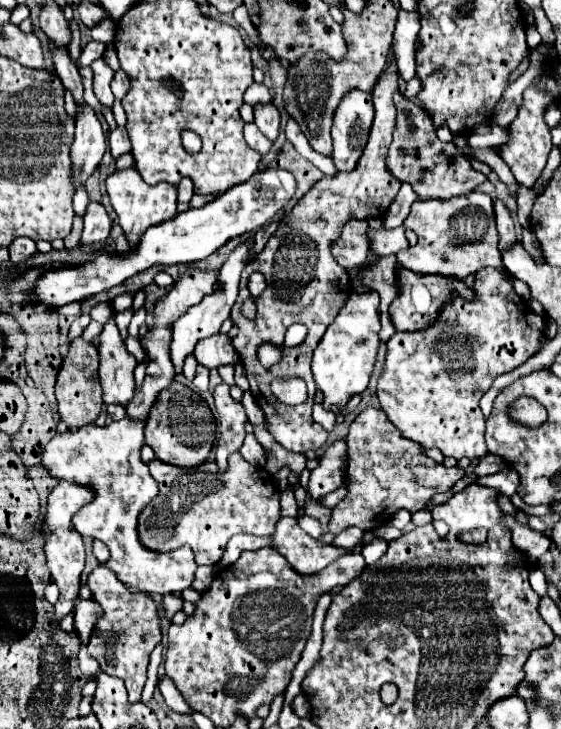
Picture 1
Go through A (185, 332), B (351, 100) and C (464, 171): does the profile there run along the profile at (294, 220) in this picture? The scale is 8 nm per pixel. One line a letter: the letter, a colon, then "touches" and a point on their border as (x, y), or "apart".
A: touches (234, 301)
B: touches (367, 140)
C: touches (391, 140)

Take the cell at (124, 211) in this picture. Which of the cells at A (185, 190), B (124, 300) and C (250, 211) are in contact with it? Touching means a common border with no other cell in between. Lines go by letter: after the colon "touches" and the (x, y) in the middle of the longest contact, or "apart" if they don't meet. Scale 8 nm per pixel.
A: touches (177, 193)
B: apart
C: touches (152, 227)

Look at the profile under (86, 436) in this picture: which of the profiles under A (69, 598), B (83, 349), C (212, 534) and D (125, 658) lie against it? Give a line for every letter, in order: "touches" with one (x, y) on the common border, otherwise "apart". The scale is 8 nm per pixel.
A: touches (81, 506)
B: touches (79, 428)
C: touches (163, 552)
D: touches (127, 584)

